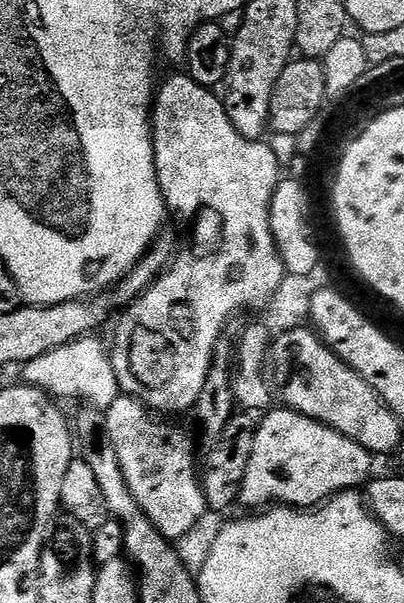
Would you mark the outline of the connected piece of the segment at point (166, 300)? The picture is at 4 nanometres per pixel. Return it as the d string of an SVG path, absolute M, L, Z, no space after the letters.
M186 73L171 75L167 80L160 82L153 100L151 109L151 140L153 141L153 153L155 154L155 172L159 188L163 194L163 202L166 210L171 211L187 226L187 240L182 240L177 254L171 261L170 267L151 284L151 288L144 291L130 307L122 312L119 319L119 328L115 331L115 348L109 351L109 366L113 373L117 373L117 381L122 394L131 395L139 403L144 403L151 408L152 412L162 413L167 417L179 417L182 411L190 412L201 397L201 389L205 389L207 375L211 372L211 364L215 362L215 348L224 338L223 330L227 322L238 311L262 312L277 293L285 276L283 262L279 256L279 250L275 244L275 238L269 225L269 209L273 201L273 193L277 189L281 178L281 166L274 156L273 149L266 143L257 139L246 139L233 129L233 121L229 121L227 104L222 98L215 96L216 92L210 87L202 87L197 81L193 81Z

